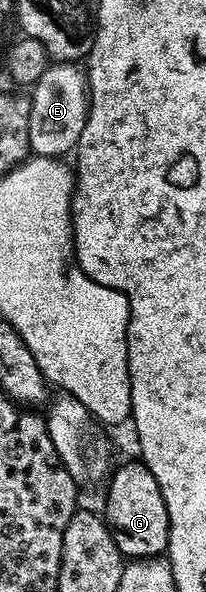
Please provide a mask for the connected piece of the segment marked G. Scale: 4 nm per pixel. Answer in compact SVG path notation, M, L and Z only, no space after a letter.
M134 458L118 468L116 465L108 477L108 484L103 519L109 525L122 556L129 560L160 557L169 547L169 515L159 482L155 482L155 474L151 474L144 462Z

